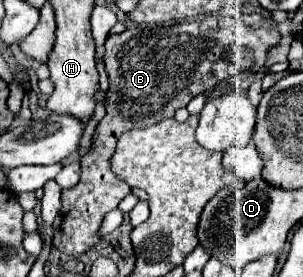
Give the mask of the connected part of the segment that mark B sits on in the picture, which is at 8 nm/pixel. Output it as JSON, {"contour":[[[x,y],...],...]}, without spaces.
{"contour":[[[206,16],[202,20],[194,20],[194,22],[184,22],[184,24],[176,24],[170,28],[128,28],[122,34],[114,34],[108,36],[104,48],[104,64],[106,64],[106,72],[108,72],[108,92],[106,92],[106,116],[100,120],[98,128],[94,130],[94,140],[92,140],[92,148],[86,156],[80,158],[82,162],[82,176],[80,182],[62,192],[62,210],[60,216],[56,216],[54,220],[54,246],[72,258],[78,258],[80,254],[84,254],[86,250],[90,250],[92,246],[98,244],[100,236],[98,236],[98,228],[104,220],[104,216],[118,207],[118,202],[130,194],[130,186],[116,178],[110,170],[110,156],[114,154],[116,148],[116,140],[128,132],[130,128],[146,128],[152,124],[158,124],[166,118],[172,118],[174,112],[178,108],[184,108],[192,96],[198,96],[206,90],[212,90],[218,82],[222,80],[230,80],[236,78],[240,74],[256,74],[258,70],[262,70],[262,66],[266,64],[266,56],[268,50],[272,46],[276,46],[280,42],[280,32],[270,28],[250,28],[246,24],[242,24],[236,18],[230,16]]]}

